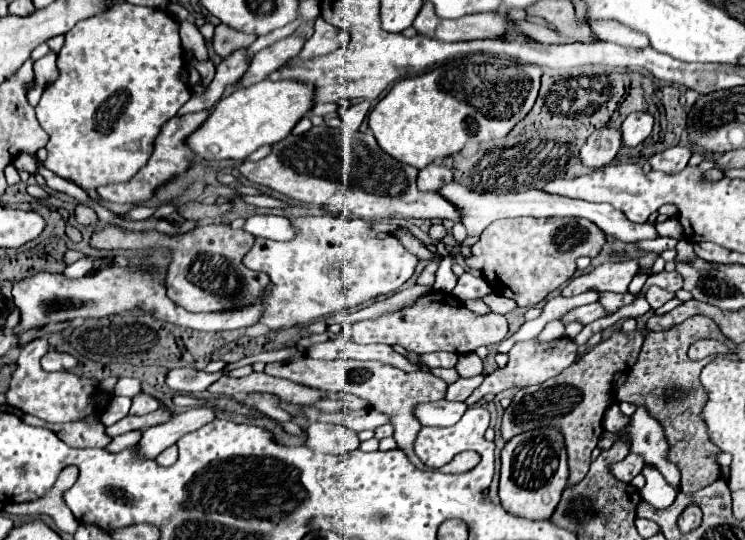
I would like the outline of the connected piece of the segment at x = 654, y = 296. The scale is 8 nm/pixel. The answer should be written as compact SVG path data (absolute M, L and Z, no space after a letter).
M650 286L648 288L648 292L646 292L646 298L648 298L648 302L650 302L650 306L656 310L656 308L660 308L662 304L666 304L668 300L672 300L676 294L674 292L668 292L668 290L662 290L662 288L658 288L658 286Z

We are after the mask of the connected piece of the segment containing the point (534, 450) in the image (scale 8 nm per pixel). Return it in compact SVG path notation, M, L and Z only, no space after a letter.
M542 426L516 434L502 448L500 500L502 506L514 514L530 520L546 520L560 502L560 494L568 484L568 458L564 436L558 426Z

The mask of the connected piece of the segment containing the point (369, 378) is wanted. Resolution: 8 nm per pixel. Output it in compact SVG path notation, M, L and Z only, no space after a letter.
M300 356L300 358L290 358L288 362L272 362L266 364L264 372L268 376L278 376L278 378L288 378L292 382L298 382L302 386L310 386L310 388L320 388L324 392L350 392L358 398L370 400L370 404L374 406L374 410L378 412L386 412L392 418L392 426L396 428L397 447L406 452L406 456L416 464L420 470L429 470L421 462L418 466L418 456L414 454L414 440L418 436L418 420L414 420L412 408L420 402L432 402L432 400L442 400L446 394L448 384L428 372L402 372L398 368L392 366L384 366L382 362L358 362L358 360L312 360L308 356Z

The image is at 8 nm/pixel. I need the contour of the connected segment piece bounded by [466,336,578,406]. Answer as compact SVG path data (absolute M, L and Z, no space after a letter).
M566 336L550 340L550 342L538 342L536 338L532 340L524 340L524 342L516 342L510 350L510 362L506 368L496 370L492 374L488 374L484 378L484 382L472 392L472 396L466 400L468 406L476 404L482 396L486 394L500 394L506 388L524 388L524 386L532 386L532 384L542 384L548 378L558 376L564 368L568 368L574 360L578 358L578 344Z

